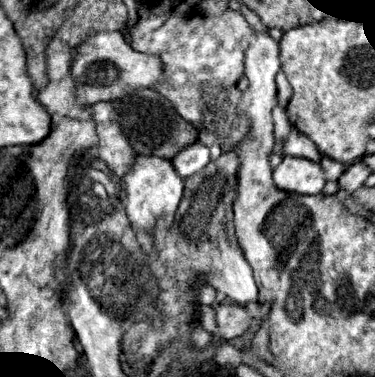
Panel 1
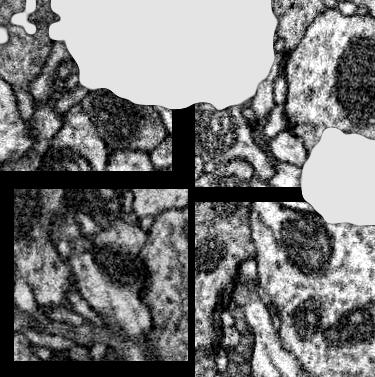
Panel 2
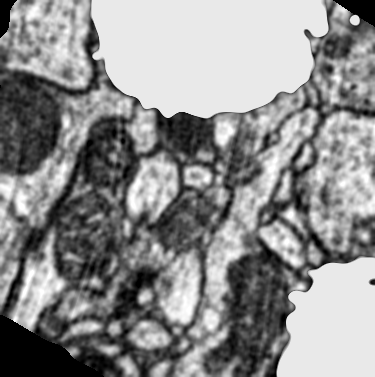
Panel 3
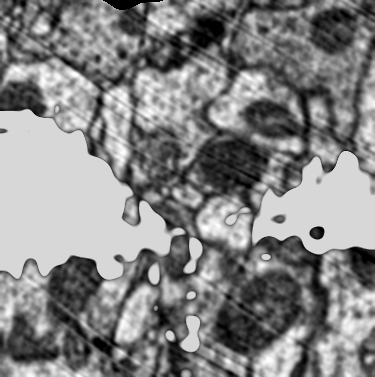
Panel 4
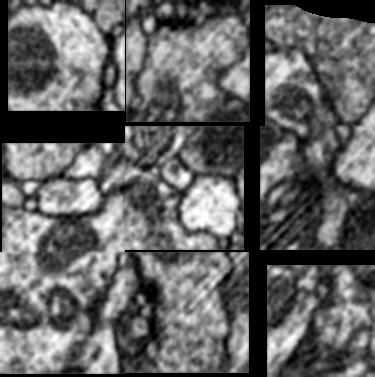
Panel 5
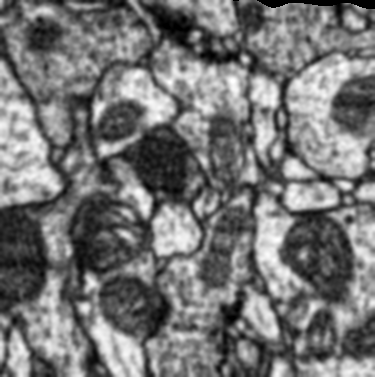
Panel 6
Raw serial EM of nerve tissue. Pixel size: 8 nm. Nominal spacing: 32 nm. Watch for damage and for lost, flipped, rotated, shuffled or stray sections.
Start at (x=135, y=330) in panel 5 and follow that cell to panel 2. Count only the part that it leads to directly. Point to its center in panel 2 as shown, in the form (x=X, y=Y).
(x=229, y=338)

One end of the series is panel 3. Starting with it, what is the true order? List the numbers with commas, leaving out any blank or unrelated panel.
3, 1, 4, 6, 5, 2

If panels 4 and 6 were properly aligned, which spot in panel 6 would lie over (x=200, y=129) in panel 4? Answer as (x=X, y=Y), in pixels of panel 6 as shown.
(x=187, y=124)

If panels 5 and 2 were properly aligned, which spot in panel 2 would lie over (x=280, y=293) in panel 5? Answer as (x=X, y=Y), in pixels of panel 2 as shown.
(x=110, y=259)

